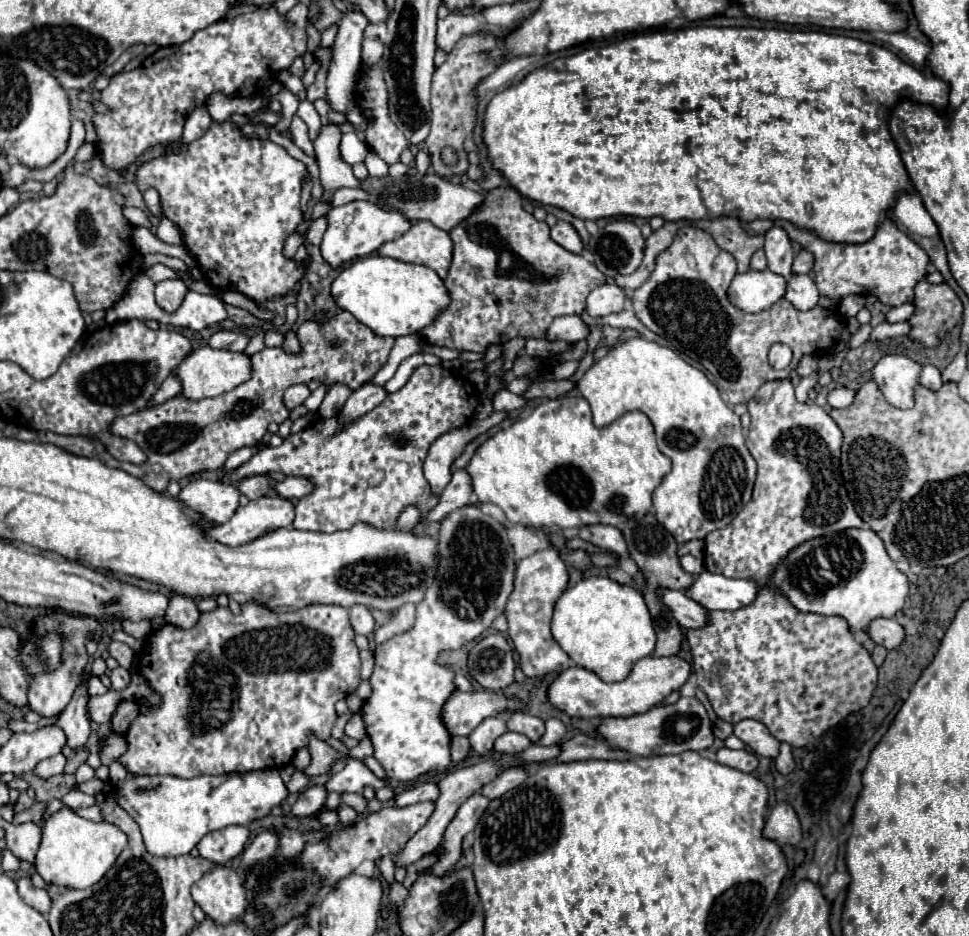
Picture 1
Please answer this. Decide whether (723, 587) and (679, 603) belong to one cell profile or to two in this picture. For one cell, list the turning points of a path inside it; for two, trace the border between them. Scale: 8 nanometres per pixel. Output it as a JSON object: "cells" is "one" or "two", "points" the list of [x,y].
{"cells":"two","points":[[683,591],[687,595],[687,598],[695,600],[695,602],[701,604],[701,606],[703,606],[703,608],[705,608],[705,610],[708,611]]}

